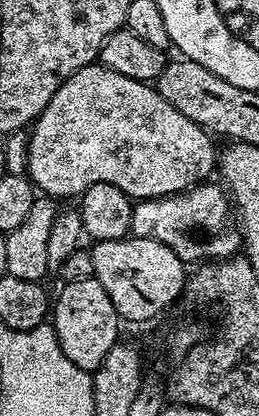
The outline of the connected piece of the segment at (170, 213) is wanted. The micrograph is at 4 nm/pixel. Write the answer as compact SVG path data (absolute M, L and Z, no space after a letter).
M201 182L189 189L182 190L175 195L169 195L158 199L138 200L132 208L131 235L135 239L147 239L150 235L153 239L170 246L181 260L181 263L190 264L204 258L209 260L221 260L237 255L242 242L239 237L222 238L220 240L196 240L187 238L190 230L204 228L214 230L220 227L227 214L230 198L221 184L213 182Z

